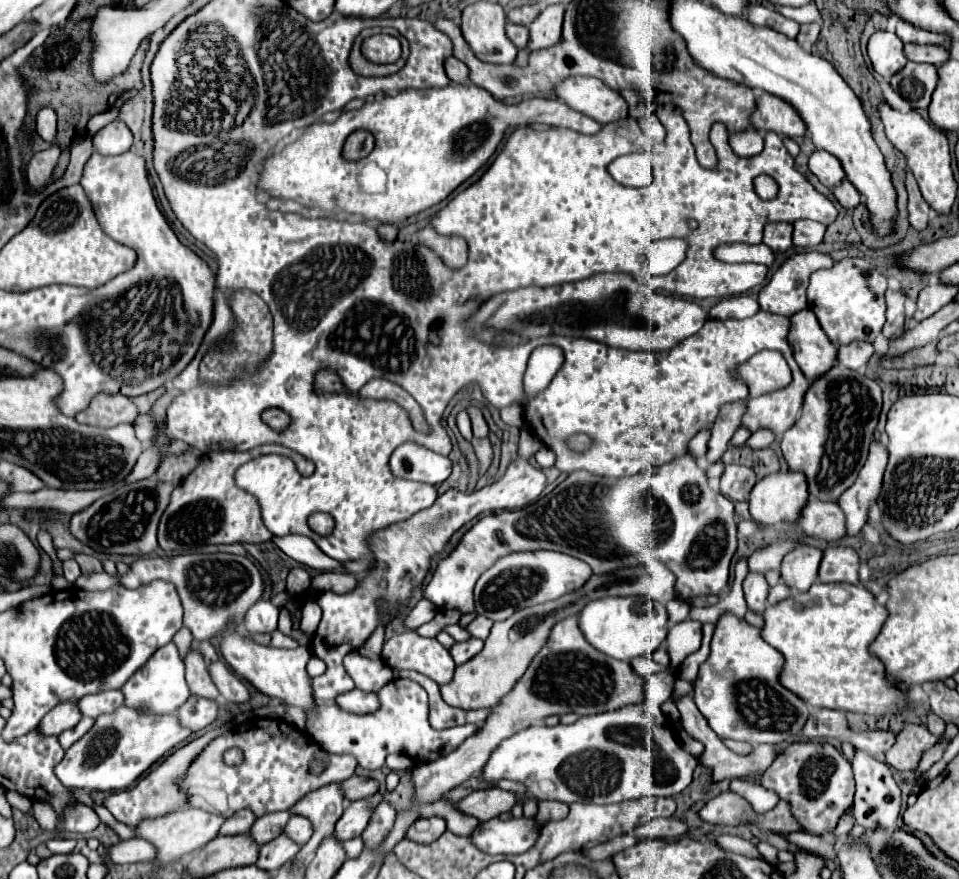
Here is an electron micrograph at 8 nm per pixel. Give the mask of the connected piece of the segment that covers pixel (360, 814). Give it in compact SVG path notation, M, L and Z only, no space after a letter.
M374 794L372 798L368 800L358 800L358 802L352 802L342 818L336 822L336 828L334 828L334 838L344 842L344 840L350 840L350 838L358 838L362 834L362 830L366 828L368 820L370 820L370 814L372 810L382 802L382 794Z

